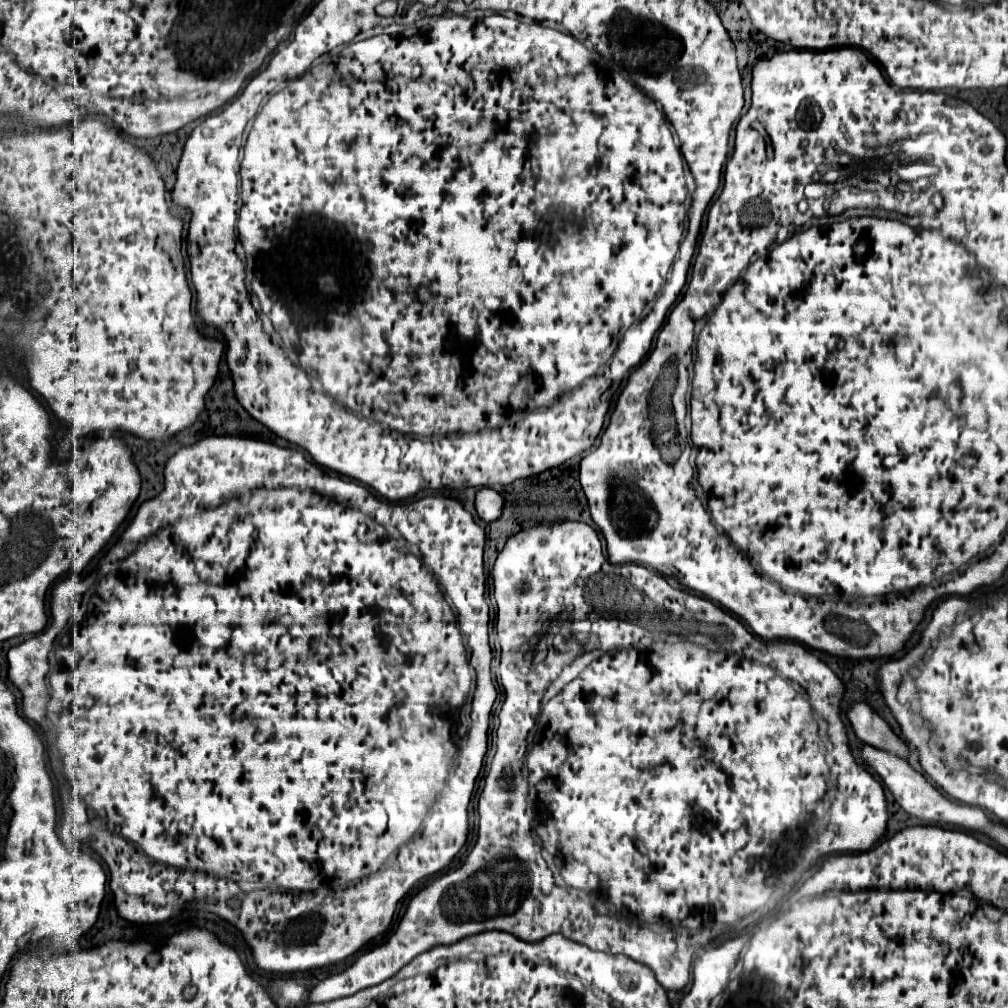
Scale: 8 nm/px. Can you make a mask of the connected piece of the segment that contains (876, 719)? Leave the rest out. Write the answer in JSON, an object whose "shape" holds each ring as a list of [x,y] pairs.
{"shape":[[[853,704],[849,710],[849,720],[851,720],[851,726],[853,726],[857,738],[861,738],[861,742],[865,742],[873,748],[893,752],[899,758],[909,756],[911,750],[907,746],[907,742],[903,742],[889,728],[889,724],[881,716],[877,716],[867,704]]]}

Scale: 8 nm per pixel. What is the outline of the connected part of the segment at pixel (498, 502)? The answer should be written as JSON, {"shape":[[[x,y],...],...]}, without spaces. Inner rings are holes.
{"shape":[[[483,488],[477,492],[475,498],[475,508],[481,520],[485,522],[495,522],[501,518],[501,510],[503,510],[503,496],[491,488]]]}

